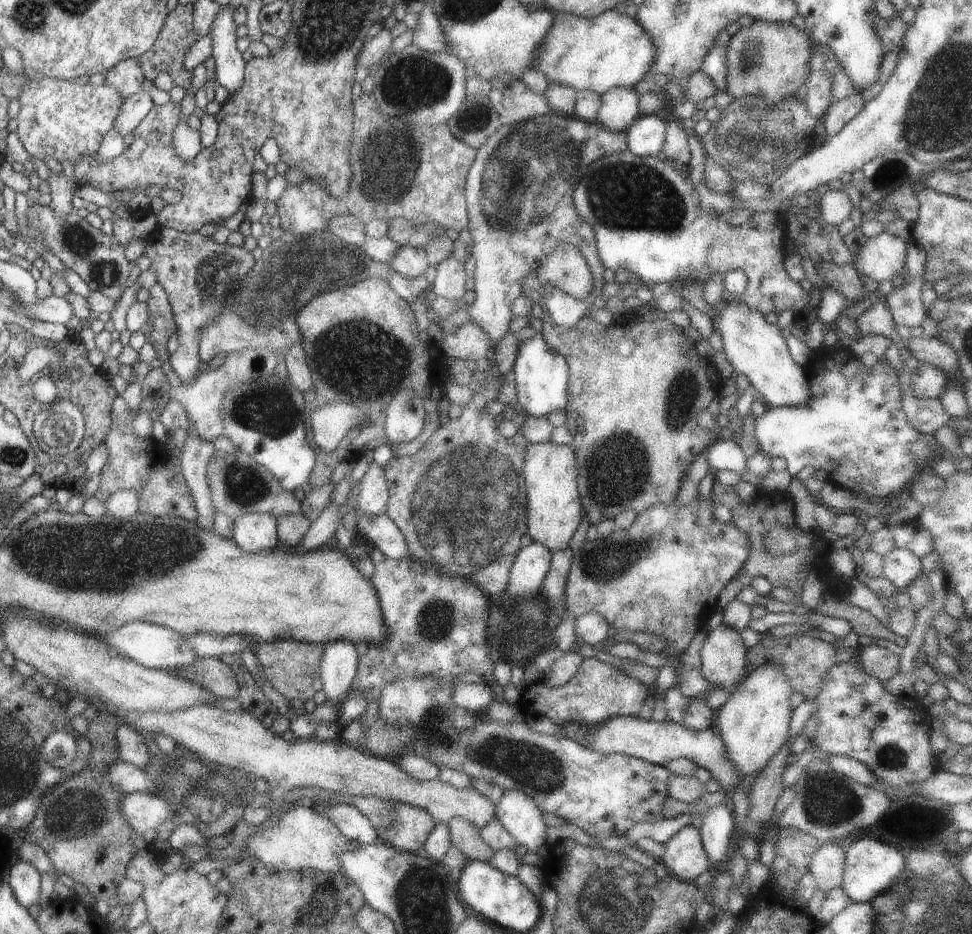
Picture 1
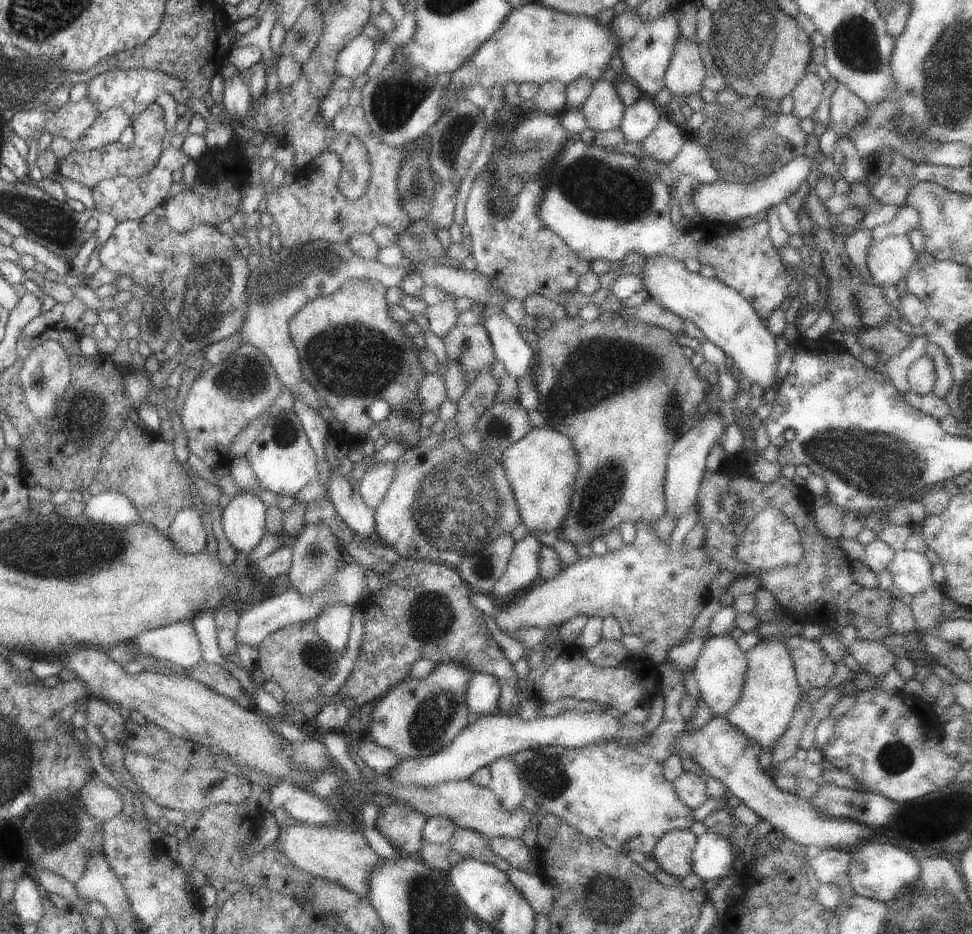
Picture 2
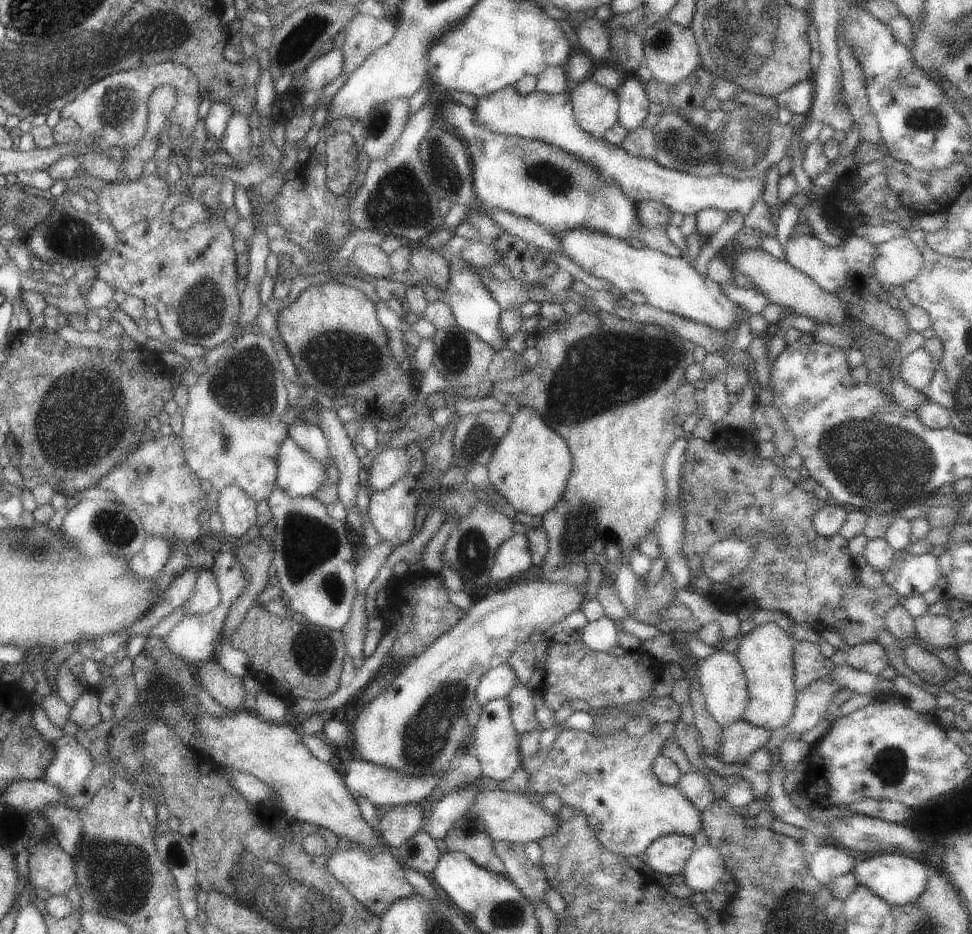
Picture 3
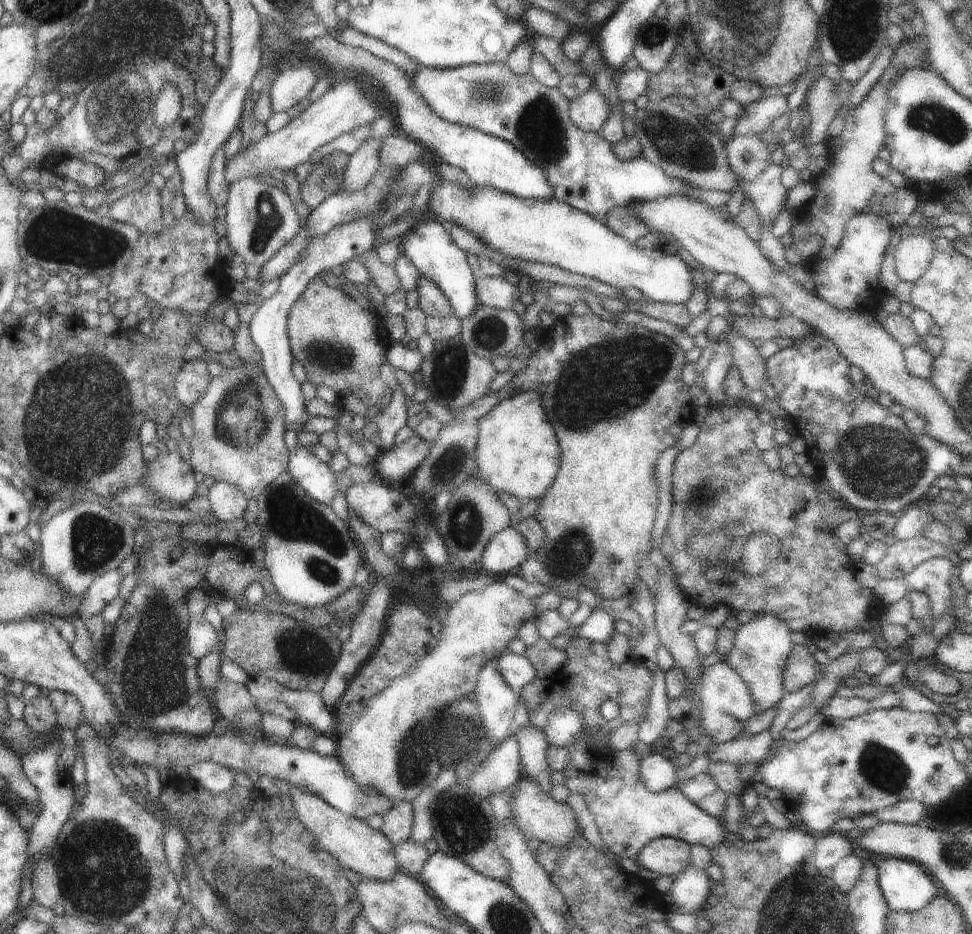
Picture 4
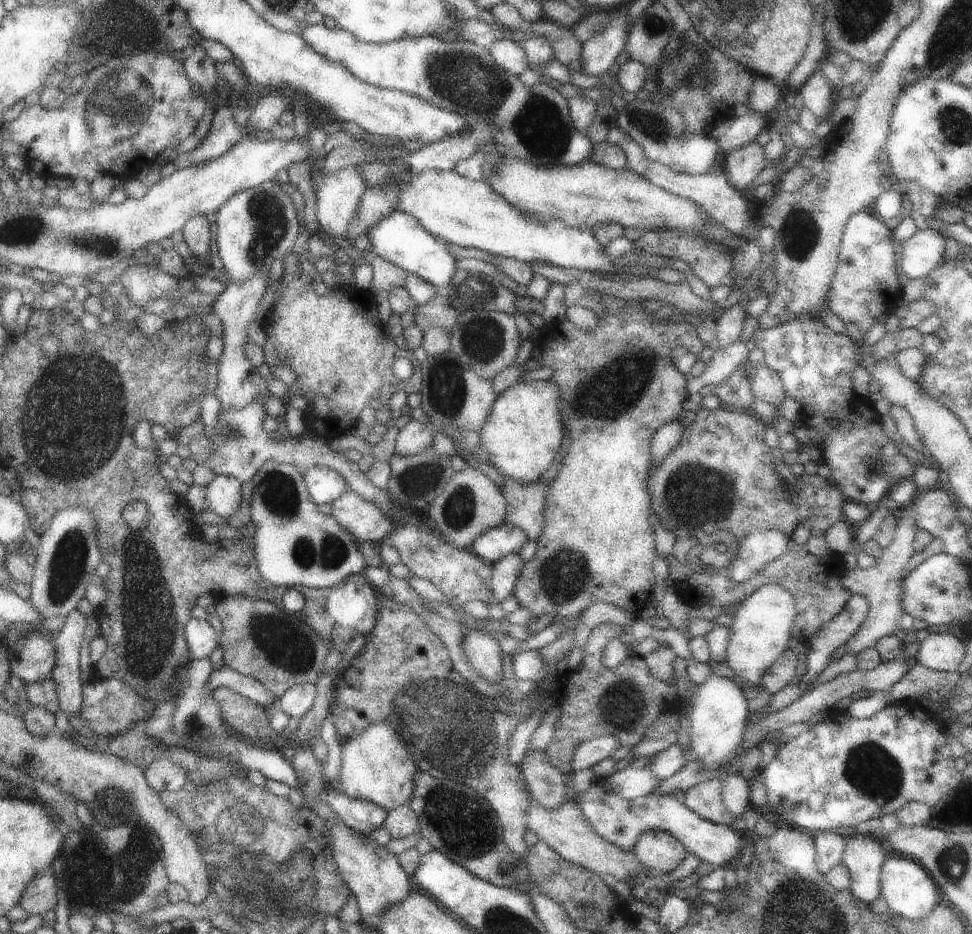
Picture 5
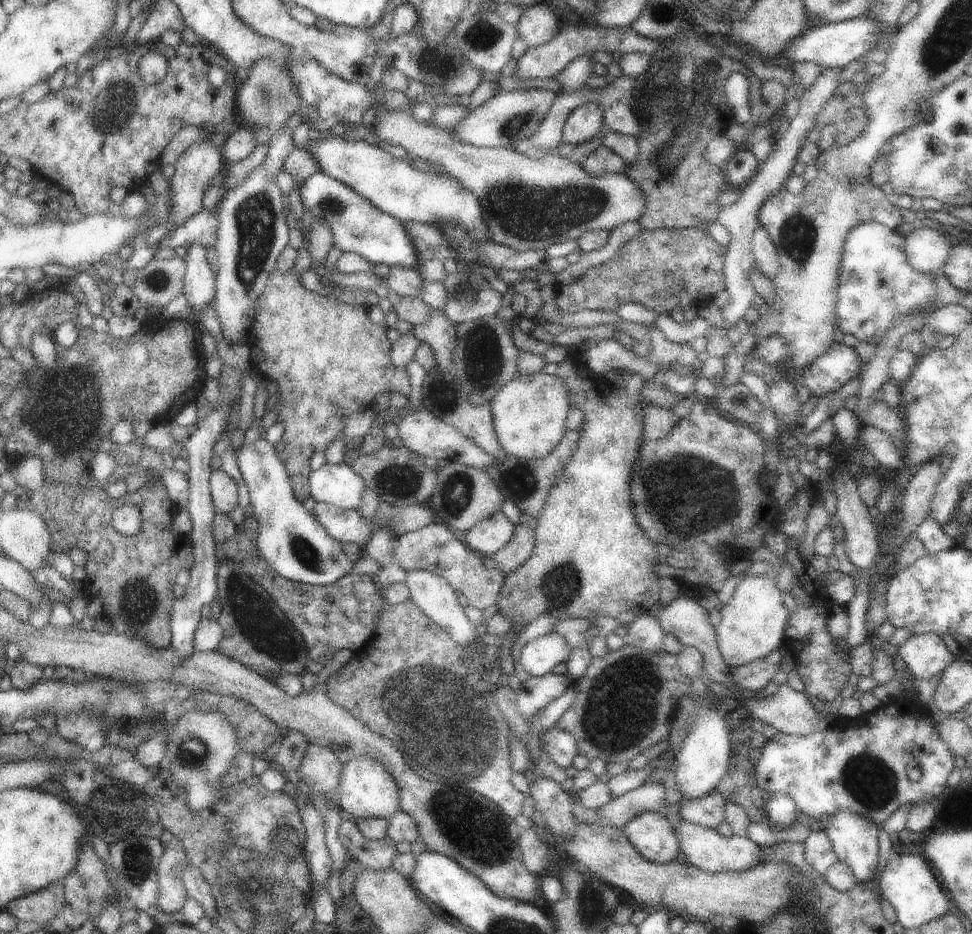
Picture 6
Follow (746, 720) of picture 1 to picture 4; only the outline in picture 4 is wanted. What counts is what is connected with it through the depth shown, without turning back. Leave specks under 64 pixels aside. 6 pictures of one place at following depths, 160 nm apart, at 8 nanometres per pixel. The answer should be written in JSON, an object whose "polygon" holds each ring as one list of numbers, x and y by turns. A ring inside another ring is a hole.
{"polygon":[[772,612,757,613,754,620,742,625,735,632,734,645,726,658,726,662,748,685,756,714,775,707,786,694,783,687,783,670,795,645,786,621]]}

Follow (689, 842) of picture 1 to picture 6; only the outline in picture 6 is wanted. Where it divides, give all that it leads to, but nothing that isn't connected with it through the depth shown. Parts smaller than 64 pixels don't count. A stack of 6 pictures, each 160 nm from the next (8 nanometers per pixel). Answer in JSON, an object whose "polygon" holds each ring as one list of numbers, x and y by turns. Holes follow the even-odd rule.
{"polygon":[[646,811,630,819,622,828,645,859,655,863,676,861,682,850,676,834,665,814]]}

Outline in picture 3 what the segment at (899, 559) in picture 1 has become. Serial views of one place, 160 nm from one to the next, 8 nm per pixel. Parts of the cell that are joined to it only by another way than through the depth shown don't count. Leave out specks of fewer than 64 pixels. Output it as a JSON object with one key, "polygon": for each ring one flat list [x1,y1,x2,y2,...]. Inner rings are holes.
{"polygon":[[931,553,908,558,898,570,891,587,900,598,924,594,943,583,938,557]]}

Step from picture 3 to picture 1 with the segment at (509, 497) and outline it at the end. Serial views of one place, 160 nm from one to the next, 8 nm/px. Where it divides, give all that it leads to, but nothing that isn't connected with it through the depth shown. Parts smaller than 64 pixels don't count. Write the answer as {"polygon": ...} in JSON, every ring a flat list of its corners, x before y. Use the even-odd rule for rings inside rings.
{"polygon":[[554,442,528,446,524,478,528,484,528,535,551,552,566,550,584,516,582,496,576,488,576,456,569,446]]}

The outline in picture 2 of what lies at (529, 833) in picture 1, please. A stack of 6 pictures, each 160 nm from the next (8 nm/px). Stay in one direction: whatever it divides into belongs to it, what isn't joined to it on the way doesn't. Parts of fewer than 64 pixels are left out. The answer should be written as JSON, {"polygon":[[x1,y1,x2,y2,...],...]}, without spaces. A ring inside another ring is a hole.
{"polygon":[[502,756,489,766,492,772,492,782,488,787,503,804,504,810,514,812,523,808,523,802,527,795,527,786,518,776,518,768,511,756]]}

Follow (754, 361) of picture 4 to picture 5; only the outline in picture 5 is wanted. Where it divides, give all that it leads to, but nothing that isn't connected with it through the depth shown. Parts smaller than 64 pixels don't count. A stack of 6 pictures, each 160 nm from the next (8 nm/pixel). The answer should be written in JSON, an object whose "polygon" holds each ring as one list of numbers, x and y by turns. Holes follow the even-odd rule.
{"polygon":[[762,363,749,373,749,379,752,393,756,398,768,402,778,409,781,407,786,395,778,373]]}

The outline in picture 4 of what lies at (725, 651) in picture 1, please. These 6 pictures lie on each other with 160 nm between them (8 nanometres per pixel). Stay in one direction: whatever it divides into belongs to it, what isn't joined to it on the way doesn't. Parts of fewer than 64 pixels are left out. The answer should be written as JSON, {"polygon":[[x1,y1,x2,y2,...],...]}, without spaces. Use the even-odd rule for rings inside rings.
{"polygon":[[719,661,706,670,698,682,696,694,701,699,700,720,712,743,725,743,745,734,747,722,756,714,748,685,726,662]]}

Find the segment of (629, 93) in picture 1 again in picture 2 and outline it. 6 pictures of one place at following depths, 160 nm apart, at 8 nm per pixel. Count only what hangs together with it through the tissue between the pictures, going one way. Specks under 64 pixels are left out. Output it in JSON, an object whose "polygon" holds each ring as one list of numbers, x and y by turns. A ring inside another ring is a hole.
{"polygon":[[600,80,592,86,588,100,582,104,587,134,590,130,610,132,619,129,627,114,627,106,622,102,614,83]]}

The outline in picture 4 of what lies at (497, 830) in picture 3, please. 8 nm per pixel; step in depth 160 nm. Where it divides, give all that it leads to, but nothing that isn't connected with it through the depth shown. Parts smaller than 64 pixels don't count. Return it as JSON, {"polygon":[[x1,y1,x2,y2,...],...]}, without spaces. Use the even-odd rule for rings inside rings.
{"polygon":[[523,776,516,785,516,790,517,795,513,800,512,812,516,826,519,826,524,838,529,840,537,838,542,843,555,847,567,847,575,840,575,836,581,833,574,811,566,802,557,802,551,794,543,790,539,783]]}

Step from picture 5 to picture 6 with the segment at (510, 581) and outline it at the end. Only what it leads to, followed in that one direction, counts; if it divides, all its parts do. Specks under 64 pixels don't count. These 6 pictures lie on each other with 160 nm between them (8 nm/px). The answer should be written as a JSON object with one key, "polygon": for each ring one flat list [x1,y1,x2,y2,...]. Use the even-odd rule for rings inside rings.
{"polygon":[[522,513,522,521,516,525,514,537,491,557,497,562,498,570,509,573,531,557,535,550,536,518]]}

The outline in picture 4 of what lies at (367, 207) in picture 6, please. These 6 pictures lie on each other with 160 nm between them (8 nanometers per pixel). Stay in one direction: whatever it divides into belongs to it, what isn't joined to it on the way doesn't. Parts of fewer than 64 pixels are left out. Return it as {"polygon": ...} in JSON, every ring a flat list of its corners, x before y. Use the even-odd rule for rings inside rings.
{"polygon":[[425,217,418,221,414,228,410,228,405,235,398,237,396,242,399,244,401,254,410,259,421,276,432,281,434,285,438,285,438,288,449,298,456,316,462,320,475,313,481,303,473,283,476,273,468,266,466,254,452,240,450,230,448,224,432,217]]}

